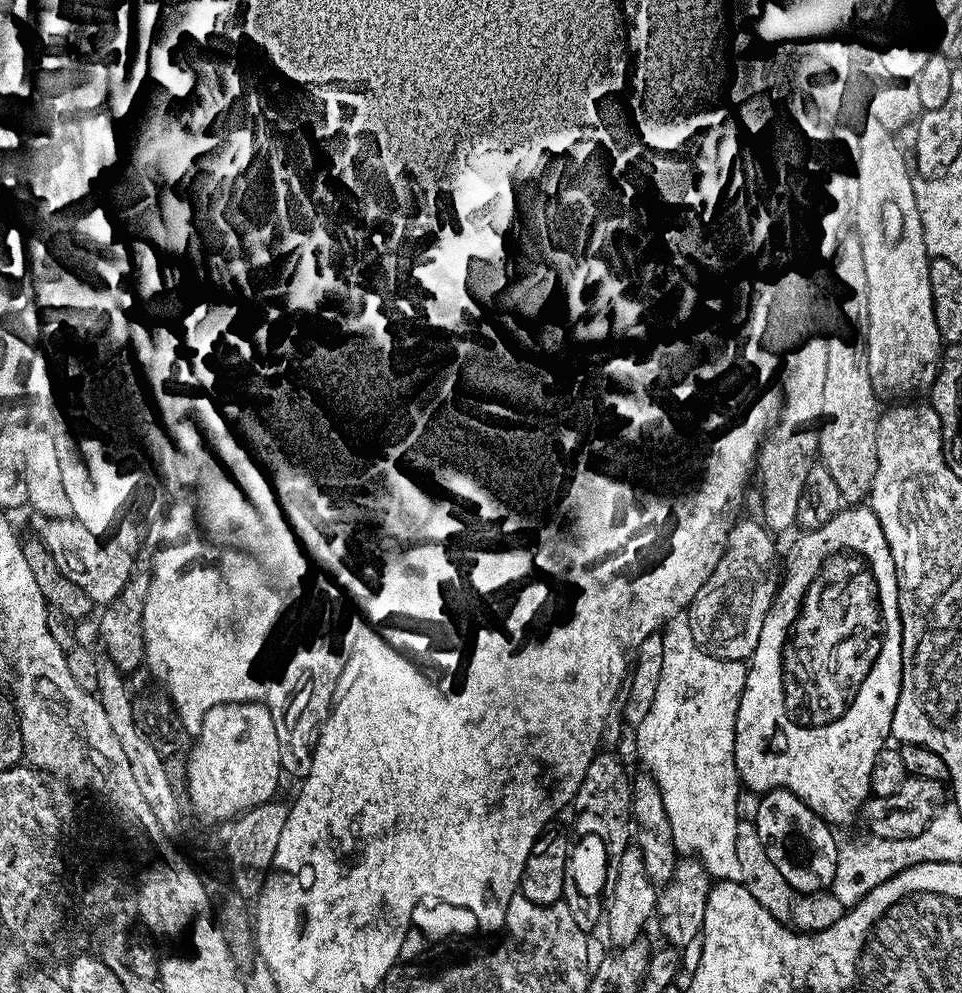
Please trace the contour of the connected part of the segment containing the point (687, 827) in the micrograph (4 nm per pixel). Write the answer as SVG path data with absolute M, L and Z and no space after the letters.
M687 615L670 618L662 629L662 678L650 705L650 714L635 725L636 752L645 769L656 779L670 818L676 851L681 857L695 857L713 881L729 880L735 884L742 878L742 862L738 858L738 798L742 791L736 769L736 715L746 686L749 665L743 660L720 660L698 647Z

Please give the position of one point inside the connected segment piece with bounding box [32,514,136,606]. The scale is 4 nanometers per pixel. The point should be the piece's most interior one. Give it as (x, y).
(102, 569)

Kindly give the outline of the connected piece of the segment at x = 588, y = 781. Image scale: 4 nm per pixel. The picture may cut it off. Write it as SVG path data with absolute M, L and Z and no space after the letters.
M597 751L596 757L586 770L586 778L576 792L575 807L580 807L580 817L576 820L580 836L597 835L602 838L608 851L609 861L619 862L622 854L630 847L630 837L634 832L632 818L632 782L624 764L616 752Z

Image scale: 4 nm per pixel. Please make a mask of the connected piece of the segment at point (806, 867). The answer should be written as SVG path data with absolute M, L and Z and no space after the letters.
M785 788L763 793L754 823L758 838L762 838L762 846L768 848L774 866L778 866L782 878L790 882L793 893L823 893L831 889L840 857L840 848L832 833L835 831L818 814L814 814L802 798Z

